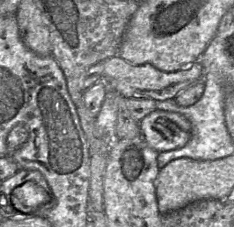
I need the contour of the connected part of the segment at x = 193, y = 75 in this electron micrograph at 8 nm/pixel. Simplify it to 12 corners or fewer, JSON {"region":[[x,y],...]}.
{"region":[[196,61],[176,72],[103,63],[103,81],[127,99],[173,100],[203,80]]}

